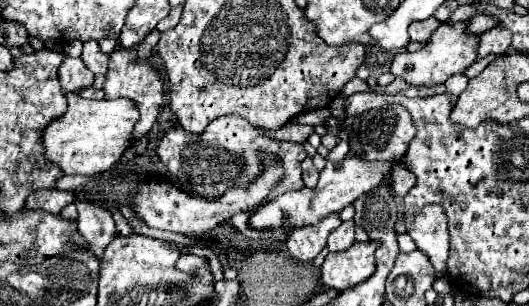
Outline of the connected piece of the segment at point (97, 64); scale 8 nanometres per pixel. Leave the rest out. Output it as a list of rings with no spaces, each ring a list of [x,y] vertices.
[[[88,40],[84,42],[84,50],[82,50],[82,60],[86,62],[86,66],[98,76],[106,76],[108,74],[108,54],[104,54],[102,50],[98,50],[98,42],[96,40]]]

